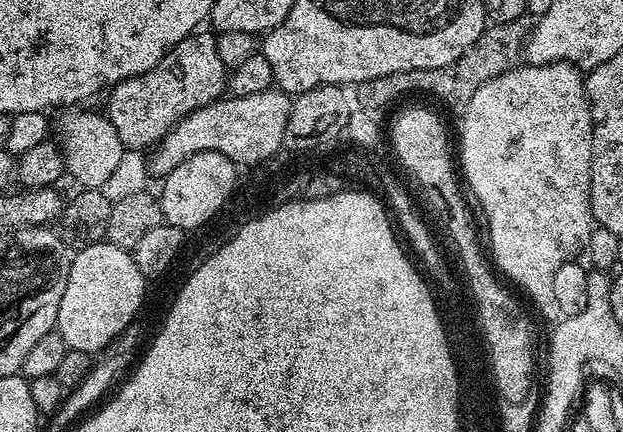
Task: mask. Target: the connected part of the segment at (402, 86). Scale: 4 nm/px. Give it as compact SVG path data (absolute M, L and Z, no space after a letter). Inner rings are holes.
M526 19L510 21L506 25L491 24L483 33L482 38L470 48L463 57L448 67L425 69L424 71L404 71L396 75L384 75L380 79L368 79L353 90L352 97L357 108L362 111L377 111L385 105L393 103L397 97L405 93L427 93L438 101L443 101L450 109L465 109L468 99L488 83L488 79L496 79L496 75L504 75L519 64L522 46L532 28ZM358 100L358 101L357 101Z

